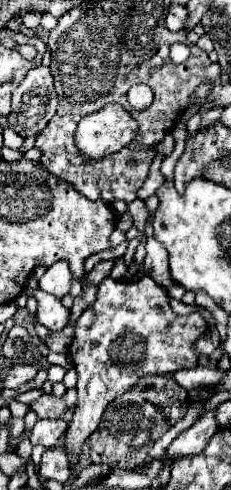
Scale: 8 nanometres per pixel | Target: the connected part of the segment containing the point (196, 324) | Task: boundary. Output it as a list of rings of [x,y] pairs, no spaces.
[[[143,276],[135,282],[115,282],[113,278],[105,278],[99,284],[99,292],[97,292],[97,300],[93,306],[89,306],[77,320],[75,324],[75,338],[69,346],[69,356],[73,358],[73,362],[77,362],[77,374],[79,374],[79,382],[77,382],[77,406],[73,412],[73,420],[69,426],[69,432],[65,436],[65,452],[69,456],[69,468],[75,470],[79,456],[81,456],[81,448],[85,444],[85,440],[97,430],[97,424],[101,422],[103,410],[107,408],[107,404],[111,400],[115,400],[117,396],[125,394],[131,386],[135,386],[135,382],[147,374],[169,374],[175,372],[179,368],[193,368],[197,366],[197,356],[199,352],[193,348],[193,342],[203,336],[207,330],[207,322],[203,320],[203,316],[199,312],[193,312],[191,316],[177,316],[171,306],[169,306],[169,296],[167,290],[159,284],[153,282],[153,278]]]

